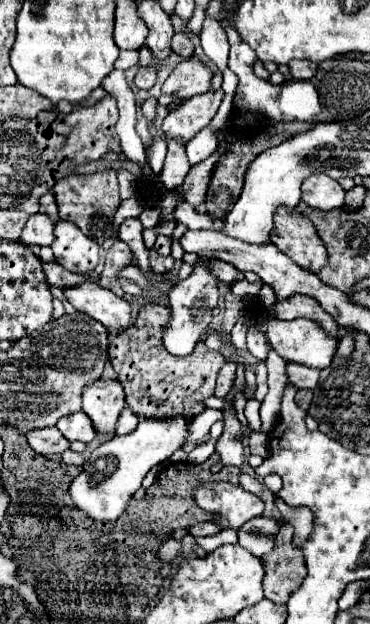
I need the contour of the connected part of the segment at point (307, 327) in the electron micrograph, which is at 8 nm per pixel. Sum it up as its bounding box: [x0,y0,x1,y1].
[267,318,339,370]

